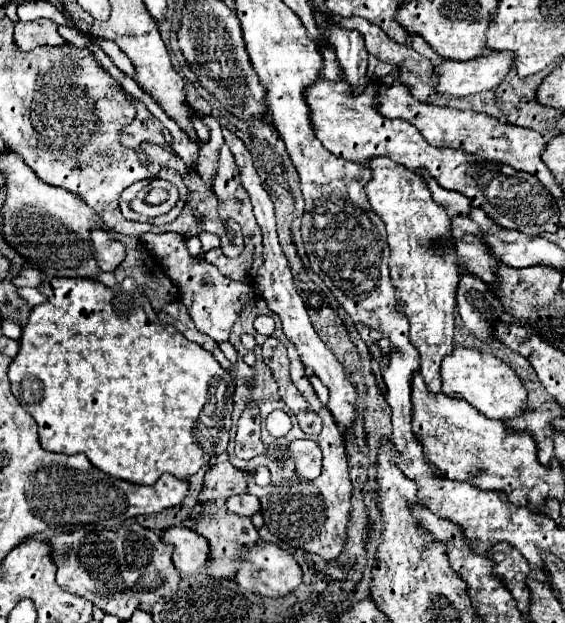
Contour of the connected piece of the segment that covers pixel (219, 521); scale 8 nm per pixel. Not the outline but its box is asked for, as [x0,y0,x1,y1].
[190,461,260,579]

